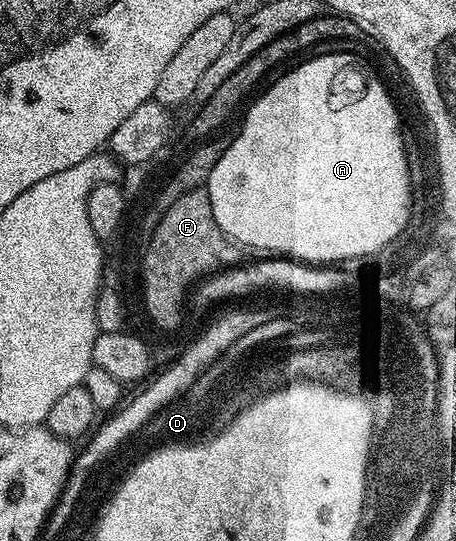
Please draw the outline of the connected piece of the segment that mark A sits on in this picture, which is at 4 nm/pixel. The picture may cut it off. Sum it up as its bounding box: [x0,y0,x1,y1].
[208,53,402,263]

